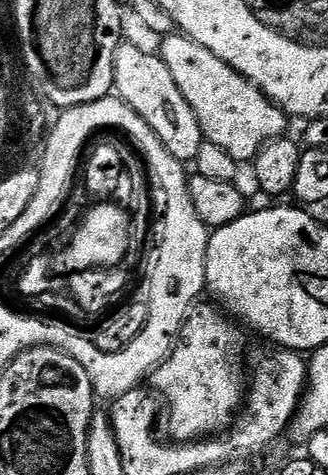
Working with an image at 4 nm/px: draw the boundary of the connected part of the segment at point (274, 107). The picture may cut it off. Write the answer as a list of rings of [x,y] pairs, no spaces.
[[[181,33],[167,35],[161,43],[160,54],[164,65],[168,65],[172,81],[176,81],[176,89],[184,93],[184,101],[192,105],[192,113],[196,113],[196,121],[200,121],[205,142],[218,145],[239,165],[245,165],[256,158],[264,144],[287,134],[286,112],[239,71],[204,49],[204,45]]]

